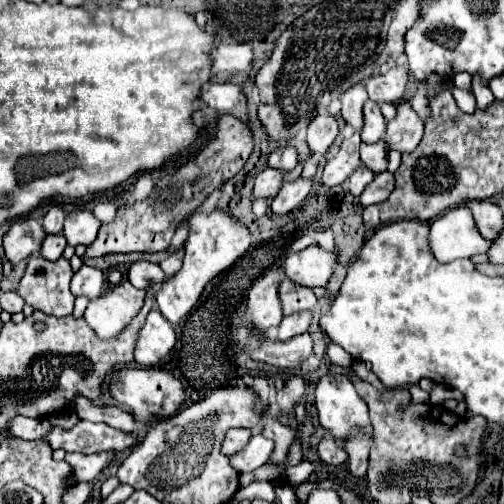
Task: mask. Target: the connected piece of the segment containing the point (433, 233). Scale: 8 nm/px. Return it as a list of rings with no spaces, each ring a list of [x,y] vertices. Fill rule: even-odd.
[[[464,206],[450,208],[432,220],[428,240],[434,258],[440,262],[470,258],[490,248],[490,240],[480,236],[470,210]]]

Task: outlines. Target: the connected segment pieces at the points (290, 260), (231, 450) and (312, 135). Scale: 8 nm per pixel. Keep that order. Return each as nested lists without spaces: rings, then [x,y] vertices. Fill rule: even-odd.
[[[308,246],[306,250],[300,250],[300,252],[294,252],[290,254],[286,260],[284,260],[284,272],[286,276],[298,284],[298,286],[308,286],[308,288],[314,288],[314,286],[326,286],[332,272],[334,272],[334,266],[336,266],[336,254],[334,252],[326,252],[322,250],[320,246]]]
[[[232,428],[232,430],[228,430],[228,432],[226,432],[226,438],[224,438],[224,442],[222,442],[222,454],[232,456],[232,454],[240,452],[240,450],[248,444],[250,436],[252,436],[250,430],[242,430],[242,428]]]
[[[330,114],[316,116],[308,126],[306,144],[312,154],[324,154],[338,134],[338,122]]]

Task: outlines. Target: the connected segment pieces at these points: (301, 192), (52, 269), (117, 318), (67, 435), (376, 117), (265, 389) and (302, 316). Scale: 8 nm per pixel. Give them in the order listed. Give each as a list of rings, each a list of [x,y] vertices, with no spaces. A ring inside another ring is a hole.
[[[304,178],[282,184],[280,192],[270,202],[270,212],[276,216],[288,214],[310,194],[310,188],[312,188],[312,180],[304,180]]]
[[[40,254],[30,256],[18,294],[34,310],[54,316],[68,316],[74,308],[74,296],[68,288],[72,274],[74,272],[66,258],[50,262]]]
[[[128,280],[110,286],[102,296],[92,300],[84,312],[88,326],[102,340],[114,340],[126,324],[140,312],[146,290],[134,288]]]
[[[78,420],[70,430],[54,428],[46,440],[52,448],[64,448],[66,452],[94,454],[102,450],[126,450],[136,444],[134,432],[122,432],[102,422]]]
[[[368,100],[364,106],[364,128],[360,132],[362,142],[374,144],[374,142],[382,140],[384,134],[386,134],[386,120],[380,112],[380,106],[374,104],[372,100]]]
[[[248,376],[248,380],[246,380],[246,386],[250,388],[250,390],[254,390],[254,392],[258,392],[258,398],[262,400],[262,402],[266,402],[266,404],[270,404],[270,382],[266,380],[266,378],[252,378],[252,376]]]
[[[296,312],[296,314],[282,318],[282,322],[278,326],[278,340],[286,342],[286,340],[306,332],[310,326],[310,318],[312,318],[310,312]]]

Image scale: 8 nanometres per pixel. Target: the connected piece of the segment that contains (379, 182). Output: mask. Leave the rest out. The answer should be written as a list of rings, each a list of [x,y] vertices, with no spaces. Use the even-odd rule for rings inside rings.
[[[386,170],[386,172],[378,174],[378,176],[366,186],[366,190],[364,190],[362,196],[360,196],[360,204],[362,204],[362,206],[380,204],[380,202],[384,202],[384,200],[390,196],[392,190],[394,190],[394,176]]]

